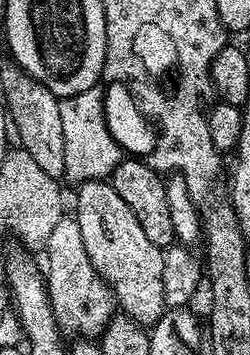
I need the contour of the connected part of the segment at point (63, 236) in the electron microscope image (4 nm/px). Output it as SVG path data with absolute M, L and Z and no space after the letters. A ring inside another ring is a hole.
M64 216L61 222L55 225L49 242L42 249L42 254L48 257L48 266L46 262L48 295L61 331L65 335L70 334L68 336L89 339L95 339L103 334L104 326L114 316L114 311L117 309L116 297L112 295L111 288L102 280L102 276L94 268L94 264L90 264L90 256L86 256L86 244L82 244L82 232L78 228L75 217Z

